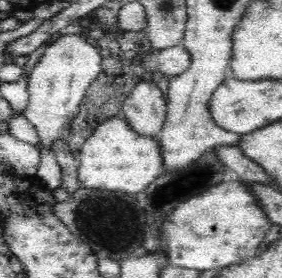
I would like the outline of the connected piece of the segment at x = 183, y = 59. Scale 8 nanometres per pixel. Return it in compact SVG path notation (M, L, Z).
M180 43L165 49L151 49L143 56L141 64L151 73L176 76L182 74L191 65L191 56L185 46Z

